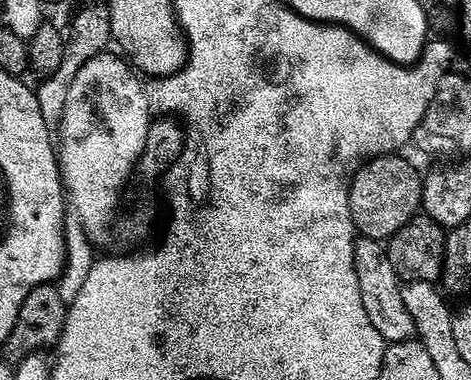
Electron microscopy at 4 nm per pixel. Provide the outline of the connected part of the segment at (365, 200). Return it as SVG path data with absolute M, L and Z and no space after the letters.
M378 156L363 161L348 185L348 207L353 229L363 237L383 241L404 226L419 209L423 199L420 172L398 156Z

